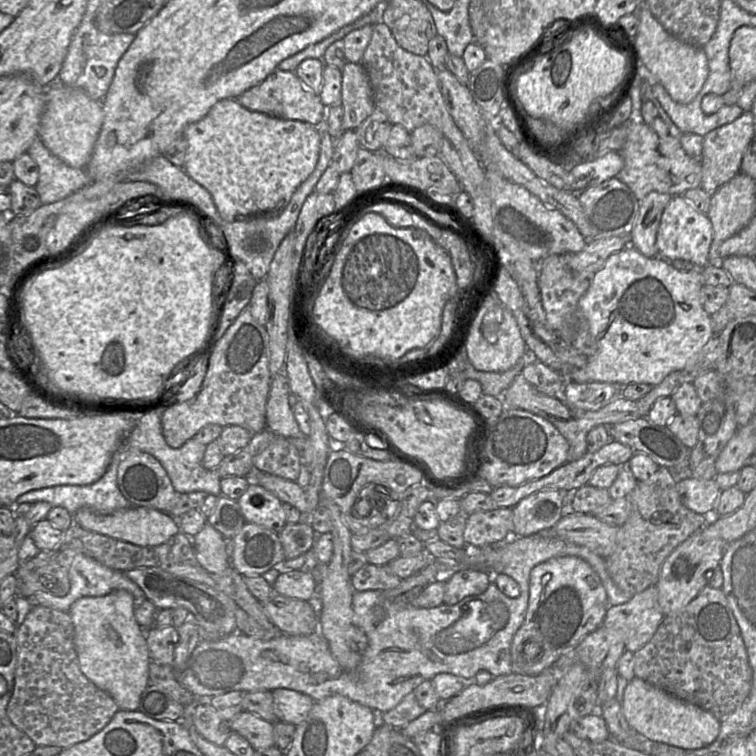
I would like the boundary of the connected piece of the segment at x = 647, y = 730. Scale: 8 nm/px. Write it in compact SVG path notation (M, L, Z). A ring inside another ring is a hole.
M634 677L624 690L622 712L628 724L648 739L685 749L700 749L717 738L721 722L712 713Z

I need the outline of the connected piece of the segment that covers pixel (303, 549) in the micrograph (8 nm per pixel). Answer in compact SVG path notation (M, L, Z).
M309 522L286 523L284 528L278 533L285 559L295 559L309 551L318 535L323 533L316 533Z

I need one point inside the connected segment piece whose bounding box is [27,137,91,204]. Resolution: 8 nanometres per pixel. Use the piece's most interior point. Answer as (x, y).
(57, 180)

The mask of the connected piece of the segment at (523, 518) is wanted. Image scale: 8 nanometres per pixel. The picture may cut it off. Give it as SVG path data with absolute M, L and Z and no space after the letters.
M558 490L539 491L514 507L513 537L525 537L552 529L566 513L566 495Z

